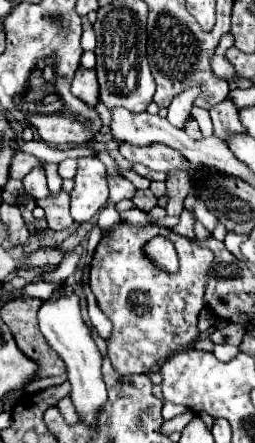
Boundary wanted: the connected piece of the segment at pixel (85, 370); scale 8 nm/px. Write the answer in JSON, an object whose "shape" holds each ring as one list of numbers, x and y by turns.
{"shape":[[61,289,53,293,51,299,43,303,39,309,39,327,49,345,61,355,61,359,67,365,69,373,69,383,71,383,71,401,77,409,79,419,87,427,97,427,97,413,107,401,107,391,103,383,103,373,101,373,101,353,91,337,89,327,83,323,81,311,79,311,79,297,77,295,61,295]]}

